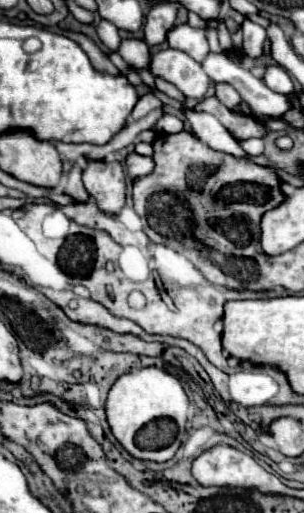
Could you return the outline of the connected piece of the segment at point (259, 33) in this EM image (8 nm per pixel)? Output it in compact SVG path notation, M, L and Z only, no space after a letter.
M245 18L241 24L241 30L243 30L243 52L249 58L259 58L263 54L263 40L267 36L265 28Z

